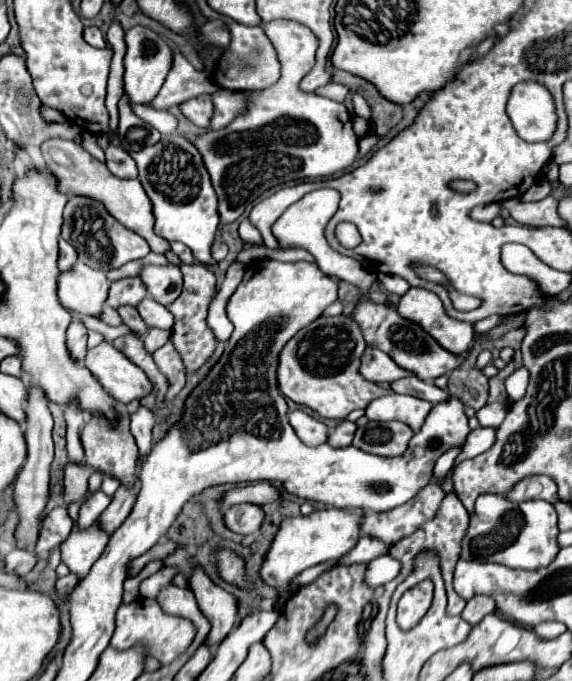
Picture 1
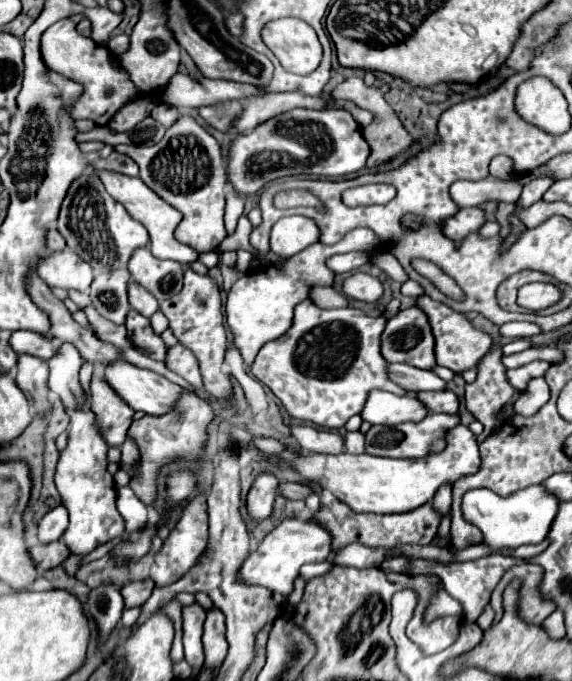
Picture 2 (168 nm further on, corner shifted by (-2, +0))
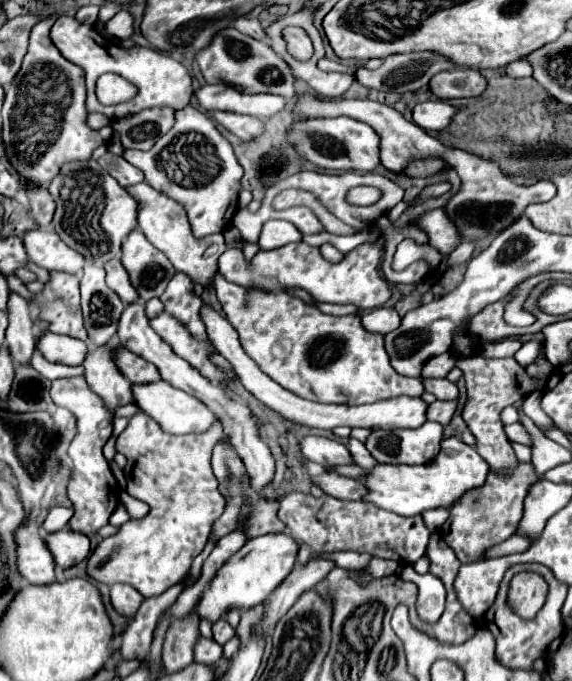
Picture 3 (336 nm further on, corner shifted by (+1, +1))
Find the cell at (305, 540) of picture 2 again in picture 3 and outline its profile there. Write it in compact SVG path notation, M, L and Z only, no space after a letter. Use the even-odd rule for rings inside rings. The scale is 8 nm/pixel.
M267 533L261 537L249 539L235 553L235 557L231 557L231 561L227 561L227 565L219 569L211 585L201 595L201 601L195 607L195 611L199 613L199 617L217 621L219 617L223 617L225 609L229 607L249 609L249 607L263 603L271 595L271 591L277 585L281 585L281 581L291 573L297 553L299 553L299 543L287 533Z

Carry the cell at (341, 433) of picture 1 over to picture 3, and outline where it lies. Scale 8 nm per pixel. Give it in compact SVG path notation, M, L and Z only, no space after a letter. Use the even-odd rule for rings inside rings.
M349 437L347 449L349 449L349 453L351 453L355 465L359 465L359 467L363 467L363 469L371 469L373 465L377 465L377 461L371 457L371 453L367 451L367 447L365 447L361 441Z

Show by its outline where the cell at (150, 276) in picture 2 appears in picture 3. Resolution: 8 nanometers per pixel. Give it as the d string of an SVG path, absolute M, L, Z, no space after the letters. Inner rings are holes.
M135 229L123 243L121 261L131 277L133 287L139 291L141 301L161 297L163 289L175 275L175 269L167 257L155 249L139 229Z

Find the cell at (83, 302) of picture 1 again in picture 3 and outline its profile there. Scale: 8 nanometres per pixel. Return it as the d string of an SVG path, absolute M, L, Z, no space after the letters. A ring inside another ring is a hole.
M33 229L25 233L23 241L25 241L29 261L33 261L37 267L43 267L47 271L71 273L71 275L79 275L83 271L85 265L83 255L67 247L55 235L55 231Z

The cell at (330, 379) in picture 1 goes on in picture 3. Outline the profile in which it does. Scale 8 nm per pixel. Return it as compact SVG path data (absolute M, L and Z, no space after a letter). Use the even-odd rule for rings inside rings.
M215 273L213 287L217 297L227 313L227 321L237 329L239 339L247 355L259 365L263 373L267 373L275 383L283 389L327 405L363 405L371 401L379 401L383 397L397 397L397 395L411 395L421 397L423 385L419 379L399 375L391 363L389 355L383 347L383 335L371 333L361 325L361 315L327 315L321 313L317 307L307 305L303 299L293 297L285 291L279 293L249 293L245 287L229 283L221 273Z

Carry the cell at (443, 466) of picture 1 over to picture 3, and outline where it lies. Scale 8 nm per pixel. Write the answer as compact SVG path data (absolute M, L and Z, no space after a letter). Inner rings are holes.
M445 507L429 509L427 513L423 513L423 521L425 521L425 525L427 525L431 531L441 529L441 525L447 521L447 517L449 517L449 509L445 509Z

